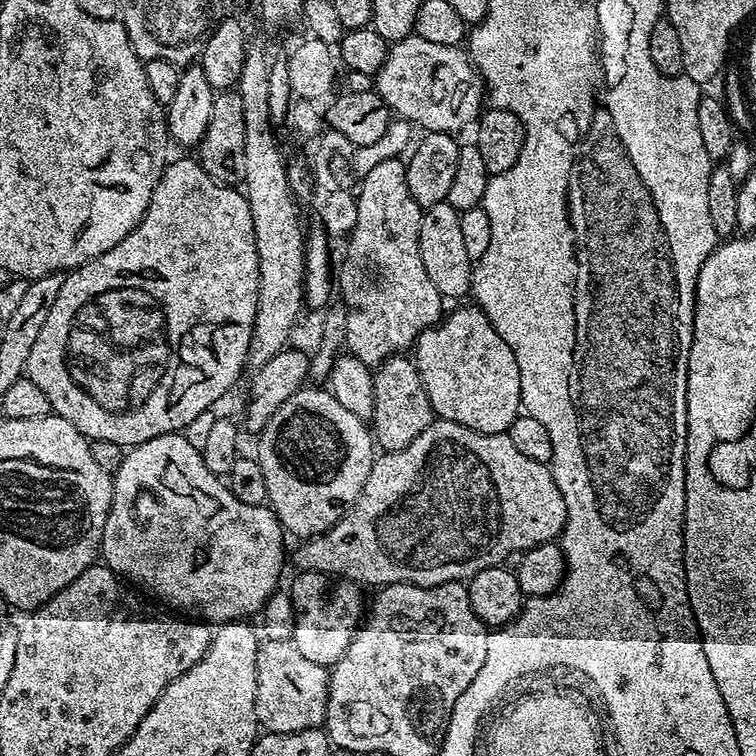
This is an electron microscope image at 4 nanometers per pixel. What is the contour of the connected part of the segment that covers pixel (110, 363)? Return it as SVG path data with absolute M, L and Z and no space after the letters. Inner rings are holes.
M199 159L175 160L165 167L150 206L138 226L130 230L130 234L126 234L114 250L106 250L106 254L86 262L81 268L73 268L65 275L62 290L58 290L58 299L46 318L46 326L42 326L38 342L34 342L34 350L30 350L27 380L34 382L34 386L50 398L55 415L66 418L66 422L73 424L89 441L105 440L122 446L135 446L160 435L183 433L188 424L198 418L198 414L209 411L213 407L211 404L218 403L235 386L240 371L249 363L248 351L258 310L259 264L248 200L239 187L215 184L210 174L202 170Z

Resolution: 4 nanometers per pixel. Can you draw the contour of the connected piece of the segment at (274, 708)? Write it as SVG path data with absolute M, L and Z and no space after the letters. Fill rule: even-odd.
M264 640L258 649L258 686L256 687L256 719L261 729L290 734L320 728L328 709L329 669L310 662L291 640Z

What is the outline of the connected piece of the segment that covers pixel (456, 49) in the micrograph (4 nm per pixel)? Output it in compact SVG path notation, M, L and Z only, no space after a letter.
M410 35L395 41L388 49L386 62L374 77L374 91L384 99L386 106L399 119L407 120L409 125L416 124L425 133L451 132L460 134L463 128L471 129L480 119L480 113L486 104L484 79L472 63L472 57L460 46L438 46L435 42L426 42L426 38Z

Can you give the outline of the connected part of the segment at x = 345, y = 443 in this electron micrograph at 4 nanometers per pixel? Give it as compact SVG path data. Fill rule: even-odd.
M305 386L297 390L290 398L286 398L286 402L282 402L282 406L278 406L278 410L274 414L274 418L270 418L270 422L266 422L266 426L258 434L260 445L254 451L254 458L262 466L262 474L266 478L266 494L268 495L268 504L272 513L280 519L280 527L284 529L289 537L300 536L299 538L311 538L320 536L326 530L330 530L339 520L344 517L348 511L354 506L354 502L362 494L362 486L366 486L366 478L370 478L370 470L374 459L374 437L370 431L369 425L365 421L360 420L354 414L350 414L350 410L345 410L338 402L338 398L334 398L332 393L320 386Z

